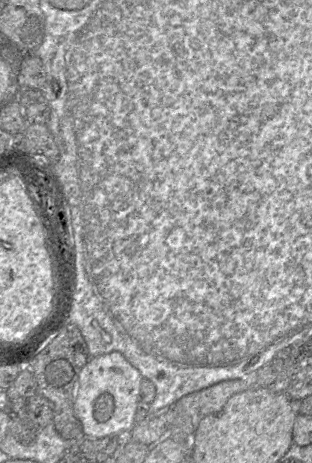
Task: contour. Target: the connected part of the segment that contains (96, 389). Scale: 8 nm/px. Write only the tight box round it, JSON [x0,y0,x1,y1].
[73,351,142,445]

